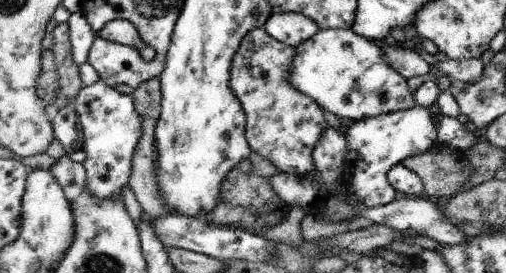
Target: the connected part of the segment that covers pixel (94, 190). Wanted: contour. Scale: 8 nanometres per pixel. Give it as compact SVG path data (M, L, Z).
M99 80L82 87L74 101L76 119L81 125L81 149L87 153L83 167L87 171L87 189L97 199L113 199L123 193L131 177L131 159L141 139L141 117L135 111L133 98L121 94Z

